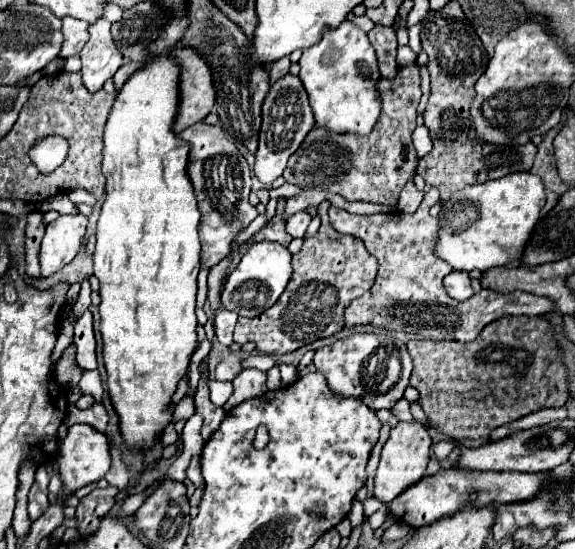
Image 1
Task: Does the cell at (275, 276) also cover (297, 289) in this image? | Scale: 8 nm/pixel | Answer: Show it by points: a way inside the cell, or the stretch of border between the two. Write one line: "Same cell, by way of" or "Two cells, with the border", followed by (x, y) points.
Two cells, with the border (261, 314), (268, 308), (275, 306), (275, 303), (279, 301), (280, 296), (287, 288), (293, 274), (291, 263), (293, 256)

